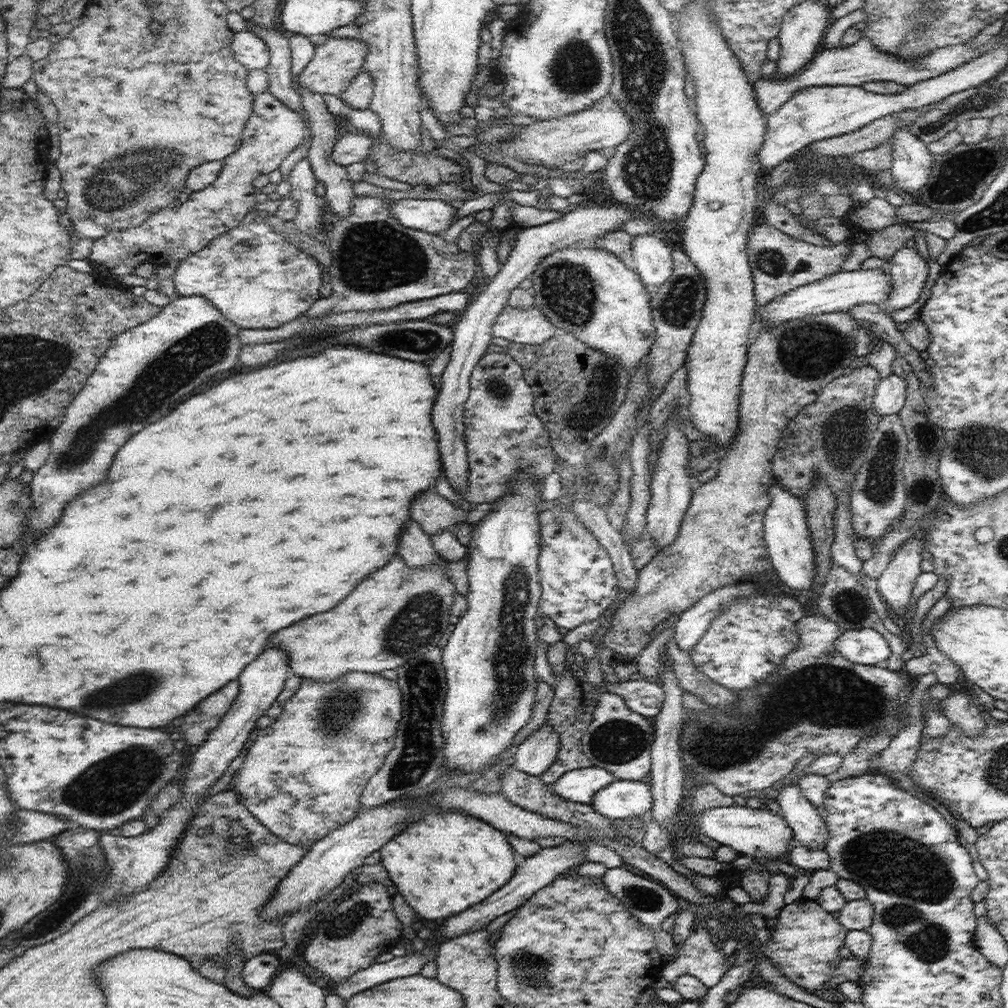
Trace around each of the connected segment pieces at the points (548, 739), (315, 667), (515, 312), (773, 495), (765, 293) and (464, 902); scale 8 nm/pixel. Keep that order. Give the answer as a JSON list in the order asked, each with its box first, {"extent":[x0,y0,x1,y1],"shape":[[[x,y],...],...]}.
[{"extent":[513,720,560,777],"shape":[[[549,720],[536,732],[528,734],[528,739],[520,743],[513,764],[518,770],[541,777],[544,771],[557,759],[560,750],[560,734]]]},{"extent":[272,558,458,682],"shape":[[[394,558],[386,568],[362,580],[358,584],[358,590],[354,590],[346,600],[342,600],[342,604],[338,604],[326,614],[310,616],[306,620],[300,620],[298,624],[292,624],[290,628],[276,632],[272,636],[272,642],[274,646],[287,652],[290,668],[302,679],[334,682],[341,674],[355,670],[372,674],[378,674],[382,670],[394,670],[404,662],[432,651],[448,628],[451,608],[458,596],[458,591],[447,574],[447,566],[450,563],[450,560],[443,558],[433,568],[410,568],[403,558]]]},{"extent":[493,305,559,344],"shape":[[[506,305],[495,320],[493,336],[498,342],[520,344],[542,344],[559,330],[536,306],[527,309]]]},{"extent":[764,482,815,590],"shape":[[[775,482],[770,488],[770,508],[764,520],[765,547],[781,582],[792,590],[811,590],[815,577],[815,554],[805,506],[804,499],[794,496],[786,486]]]},{"extent":[747,225,856,306],"shape":[[[772,225],[755,227],[749,235],[747,255],[752,270],[757,306],[764,306],[771,300],[783,296],[789,290],[838,273],[852,252],[851,246],[854,244],[854,240],[856,237],[852,233],[843,241],[844,243],[833,243],[832,246],[816,246],[806,241],[791,239]]]},{"extent":[380,812,517,920],"shape":[[[422,812],[380,852],[400,894],[428,920],[446,918],[482,902],[502,888],[517,869],[506,836],[488,822],[460,812]]]}]

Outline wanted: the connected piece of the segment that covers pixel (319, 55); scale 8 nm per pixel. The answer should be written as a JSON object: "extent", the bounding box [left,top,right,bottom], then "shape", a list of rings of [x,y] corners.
{"extent":[298,35,368,96],"shape":[[[332,35],[325,38],[324,42],[316,44],[316,51],[312,61],[299,76],[298,86],[304,85],[318,94],[334,94],[342,96],[351,82],[361,73],[362,65],[368,55],[368,44],[362,40],[336,38]]]}

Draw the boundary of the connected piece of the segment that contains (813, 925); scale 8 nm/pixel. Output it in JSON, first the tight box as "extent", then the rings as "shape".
{"extent":[756,897,849,990],"shape":[[[812,897],[785,904],[777,918],[770,941],[756,943],[757,951],[770,958],[779,972],[796,985],[808,990],[824,989],[824,985],[836,976],[836,966],[842,959],[839,949],[845,945],[849,930]]]}

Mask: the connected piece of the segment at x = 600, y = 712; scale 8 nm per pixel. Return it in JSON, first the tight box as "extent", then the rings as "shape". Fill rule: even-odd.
{"extent":[581,684,655,780],"shape":[[[602,684],[593,685],[597,692],[592,722],[581,739],[581,749],[594,767],[609,770],[616,779],[647,780],[651,771],[651,744],[654,743],[655,728],[652,720],[630,710],[625,700],[608,691]]]}

